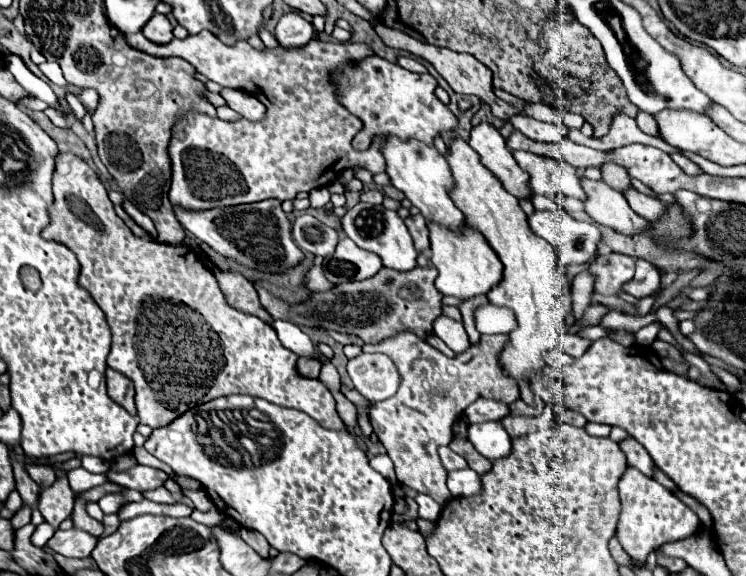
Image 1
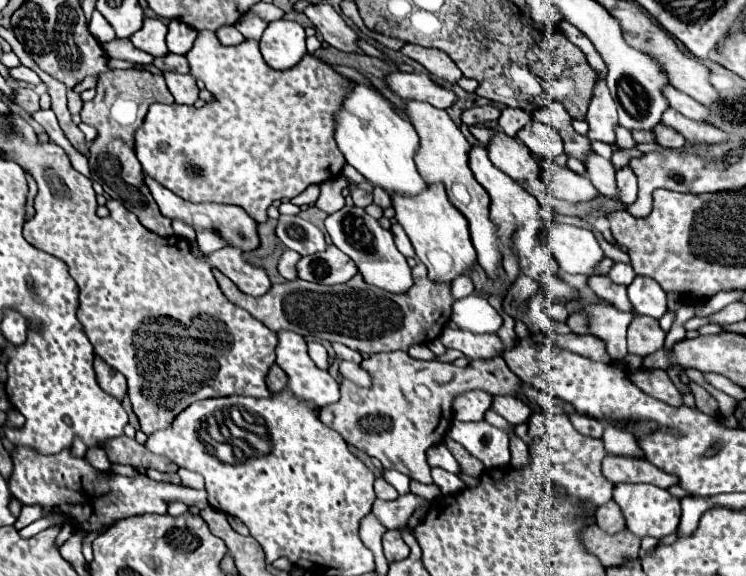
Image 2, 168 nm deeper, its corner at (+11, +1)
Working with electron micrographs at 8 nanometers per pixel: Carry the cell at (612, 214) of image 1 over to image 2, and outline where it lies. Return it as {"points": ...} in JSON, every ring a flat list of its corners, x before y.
{"points":[[550,159,542,161,544,171,544,183,550,189,550,193,562,201,568,203,584,203,596,199,600,193,592,185,588,177,582,177,568,167,560,167]]}

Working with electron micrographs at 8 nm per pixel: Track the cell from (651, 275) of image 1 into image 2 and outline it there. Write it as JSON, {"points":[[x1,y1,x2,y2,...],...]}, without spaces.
{"points":[[594,275,588,279,588,285,590,289,594,291,594,295,610,301,618,311,632,311,632,303,628,299,628,293,626,293,626,285,616,285,612,283,606,275]]}

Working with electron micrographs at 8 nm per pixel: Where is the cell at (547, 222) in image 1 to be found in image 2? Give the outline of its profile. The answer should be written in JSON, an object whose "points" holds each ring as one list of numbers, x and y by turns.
{"points":[[554,223,540,233,540,239,550,247,558,267,566,273,594,275,594,267,604,253,592,231,568,223]]}

